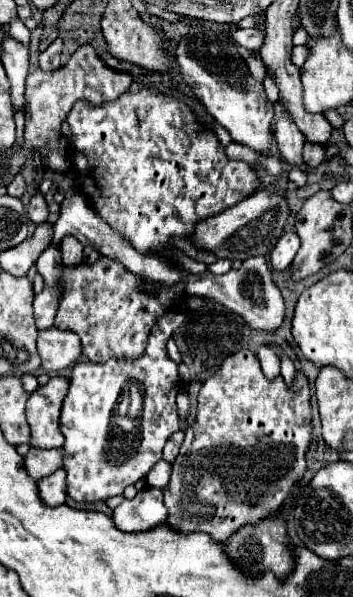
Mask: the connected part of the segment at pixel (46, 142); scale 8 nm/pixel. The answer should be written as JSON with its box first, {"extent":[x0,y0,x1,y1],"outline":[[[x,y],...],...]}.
{"extent":[19,44,133,172],"outline":[[[87,44],[77,48],[77,52],[75,52],[75,54],[71,56],[71,60],[67,62],[67,66],[61,66],[61,68],[57,68],[55,72],[43,72],[43,70],[31,72],[31,74],[29,74],[29,82],[27,82],[27,94],[25,94],[25,98],[27,98],[27,108],[25,108],[25,142],[23,142],[23,146],[21,146],[19,152],[23,152],[23,156],[25,156],[27,150],[39,148],[39,150],[41,150],[41,156],[45,158],[43,164],[45,164],[47,168],[65,172],[65,170],[69,168],[67,142],[65,142],[65,140],[57,140],[57,138],[59,138],[59,134],[61,134],[59,126],[61,126],[61,122],[65,120],[65,116],[69,114],[71,106],[73,106],[77,100],[81,100],[81,98],[85,98],[85,100],[89,100],[89,102],[93,102],[93,104],[101,104],[101,102],[115,100],[117,96],[121,96],[123,92],[129,90],[131,82],[133,82],[133,76],[131,76],[129,72],[119,72],[119,70],[109,68],[105,62],[101,62],[101,58],[97,56],[95,48],[93,48],[93,46],[87,46]]]}

